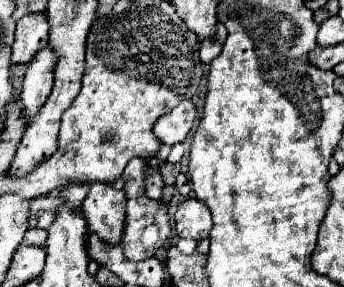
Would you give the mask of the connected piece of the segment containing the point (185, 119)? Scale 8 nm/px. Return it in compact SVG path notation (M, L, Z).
M181 101L169 113L159 117L153 131L161 143L167 143L167 145L183 143L185 137L189 135L191 127L193 127L193 123L195 123L195 119L197 119L195 103L193 101Z

